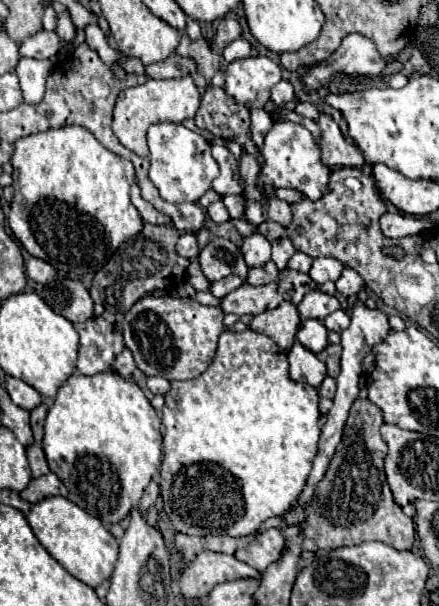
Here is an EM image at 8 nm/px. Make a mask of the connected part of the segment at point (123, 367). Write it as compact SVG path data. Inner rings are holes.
M124 348L120 352L120 356L116 356L114 364L112 364L112 370L122 376L122 378L130 378L132 372L134 372L136 364L134 364L134 358L132 358L132 352L128 352L128 348Z

